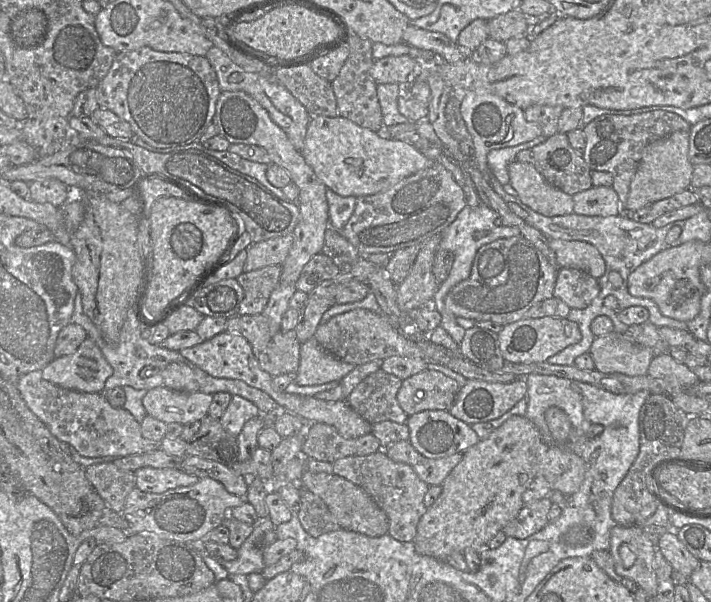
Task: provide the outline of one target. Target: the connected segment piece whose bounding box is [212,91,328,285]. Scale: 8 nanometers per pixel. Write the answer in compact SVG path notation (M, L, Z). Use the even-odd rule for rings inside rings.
M221 91L216 103L212 121L218 128L220 136L230 144L253 144L264 148L272 164L284 168L293 183L298 187L295 203L299 208L299 219L293 231L293 243L282 264L281 285L296 284L305 264L316 254L325 250L324 234L328 227L328 204L325 191L327 187L316 177L313 169L306 163L286 133L270 118L255 99L243 91Z

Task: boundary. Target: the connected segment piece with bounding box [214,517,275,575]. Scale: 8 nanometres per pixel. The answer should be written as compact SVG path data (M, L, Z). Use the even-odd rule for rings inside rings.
M259 518L253 525L253 531L244 543L237 549L238 557L235 560L223 560L214 557L229 573L249 575L261 573L265 568L263 553L265 549L260 548L260 541L264 534L274 530L270 518Z

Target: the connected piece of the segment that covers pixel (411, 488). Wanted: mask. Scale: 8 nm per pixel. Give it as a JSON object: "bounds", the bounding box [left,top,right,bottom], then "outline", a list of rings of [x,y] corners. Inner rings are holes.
{"bounds":[332,449,429,542],"outline":[[[380,449],[366,456],[348,456],[332,463],[334,474],[361,487],[374,500],[388,518],[388,535],[401,542],[412,542],[417,526],[427,508],[424,497],[429,485],[422,481],[413,468],[404,463],[391,460]]]}

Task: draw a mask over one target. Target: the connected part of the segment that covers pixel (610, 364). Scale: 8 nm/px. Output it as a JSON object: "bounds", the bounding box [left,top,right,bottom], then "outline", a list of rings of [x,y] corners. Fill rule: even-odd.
{"bounds":[590,332,653,375],"outline":[[[611,332],[596,336],[590,347],[595,369],[601,373],[647,375],[653,352],[625,335]]]}

